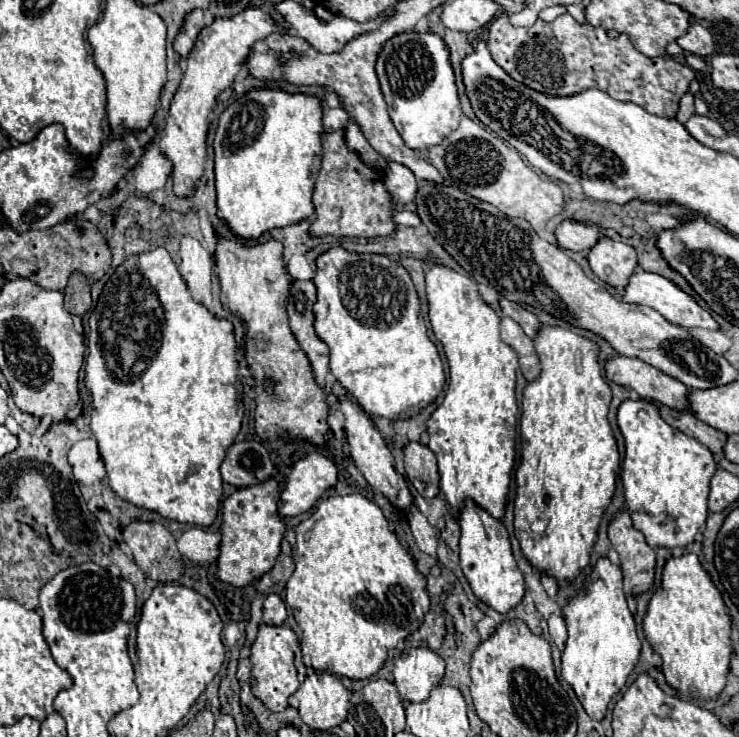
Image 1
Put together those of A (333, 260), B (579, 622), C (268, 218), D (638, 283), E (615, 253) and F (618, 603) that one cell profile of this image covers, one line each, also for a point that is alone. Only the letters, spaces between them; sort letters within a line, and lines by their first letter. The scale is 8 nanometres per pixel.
A
B F
C
D
E

